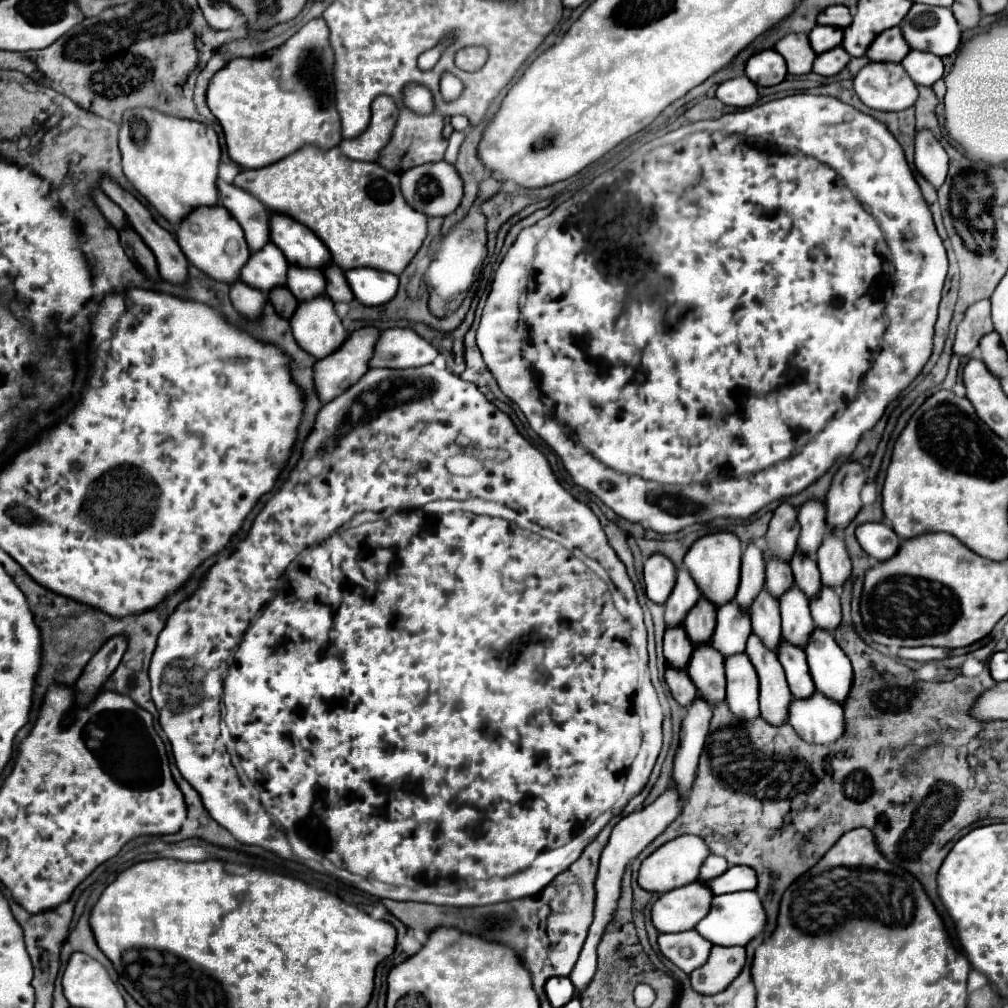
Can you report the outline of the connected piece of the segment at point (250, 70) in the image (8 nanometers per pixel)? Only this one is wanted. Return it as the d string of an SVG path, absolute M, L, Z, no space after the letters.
M316 18L306 22L290 40L262 58L236 58L224 66L208 86L208 106L224 128L230 158L242 168L250 170L270 166L304 146L316 146L324 150L338 146L342 142L342 134L340 116L334 106L332 64L334 56L328 44L328 26L322 18Z

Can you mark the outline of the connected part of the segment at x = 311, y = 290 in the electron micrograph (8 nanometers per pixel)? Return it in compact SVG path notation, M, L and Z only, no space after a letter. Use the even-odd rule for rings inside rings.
M290 266L286 286L298 298L298 302L306 302L326 292L326 278L318 270L300 270L298 266Z

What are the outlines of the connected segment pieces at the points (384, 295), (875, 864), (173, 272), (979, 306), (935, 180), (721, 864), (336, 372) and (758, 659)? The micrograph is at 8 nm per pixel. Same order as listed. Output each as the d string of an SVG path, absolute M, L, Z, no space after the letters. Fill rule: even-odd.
M374 268L348 270L346 280L362 306L382 306L398 292L398 276Z
M856 828L846 832L832 846L832 850L810 870L810 874L818 874L816 868L834 870L834 866L850 866L850 870L854 870L854 866L862 866L862 870L896 868L876 850L874 836L868 828Z
M104 178L102 180L102 184L100 184L100 188L104 190L104 194L106 196L110 196L124 212L126 212L126 216L128 216L128 220L130 220L130 226L142 236L142 240L146 242L146 246L154 252L154 256L156 256L156 262L158 262L158 270L160 270L160 276L164 278L164 280L168 280L168 282L172 282L172 284L176 284L176 286L182 286L182 284L186 284L188 282L188 260L186 260L186 256L184 256L184 252L180 250L180 246L178 246L178 242L174 240L174 236L170 234L170 232L166 232L164 228L160 228L154 220L152 220L152 214L148 212L148 208L146 206L142 206L142 202L140 200L136 200L130 192L126 192L124 188L120 188L114 180L110 180L110 178Z
M980 300L974 306L970 306L964 314L964 320L958 324L956 342L954 342L954 354L968 356L978 346L982 334L992 332L992 318L990 318L990 300Z
M930 130L916 134L916 152L914 152L916 170L936 188L940 188L948 174L948 154L942 144L934 138Z
M710 854L710 856L706 858L706 862L702 864L702 870L700 870L700 880L710 882L710 880L714 880L714 878L722 876L726 870L728 870L728 862L726 862L724 858L720 858L720 856Z
M362 328L358 332L352 332L344 342L344 346L336 350L336 354L330 354L324 360L318 360L314 364L314 386L322 404L332 402L336 396L340 396L344 390L348 390L368 372L368 360L372 356L378 336L380 336L380 330L376 328Z
M750 634L746 644L746 654L754 664L760 678L760 714L772 726L782 726L788 722L788 710L792 694L784 678L782 664L772 650L760 642L756 634Z

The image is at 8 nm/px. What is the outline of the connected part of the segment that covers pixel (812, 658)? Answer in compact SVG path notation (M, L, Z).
M816 628L806 646L806 656L816 690L842 706L852 690L854 672L848 656L836 644L834 636Z

